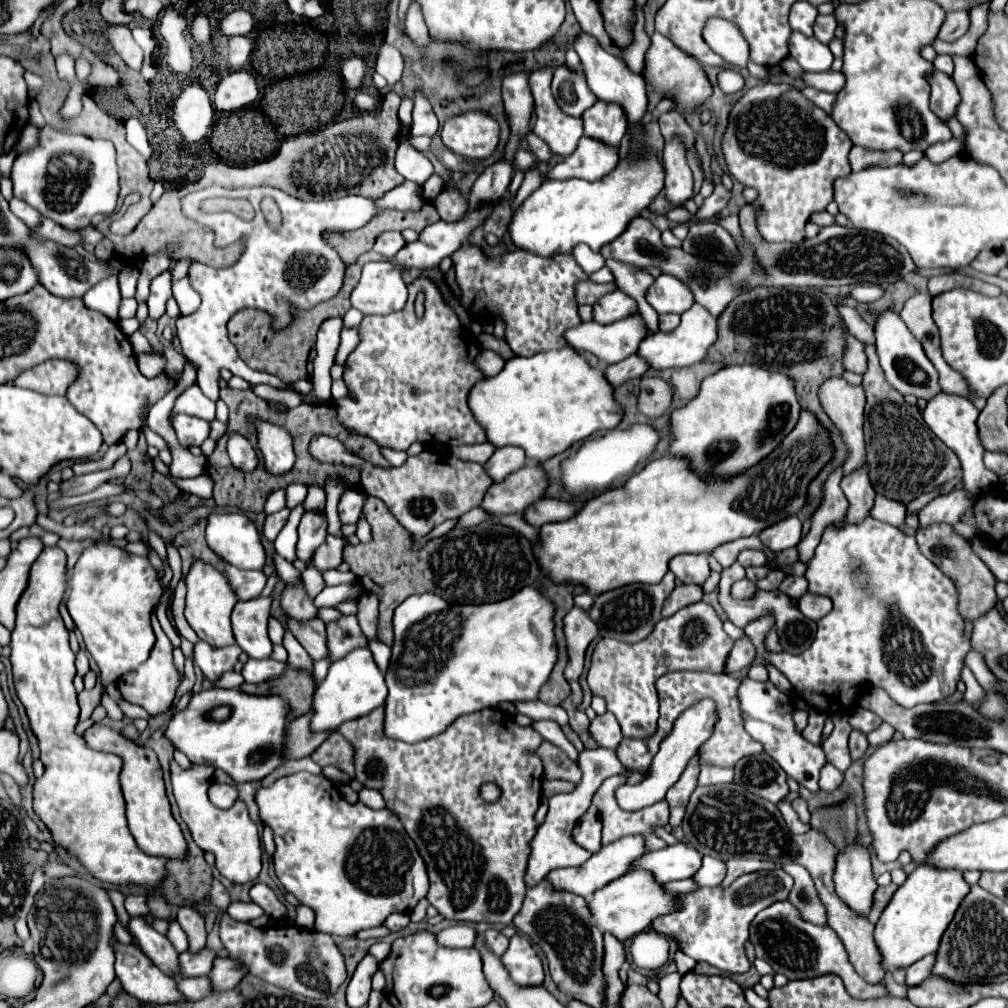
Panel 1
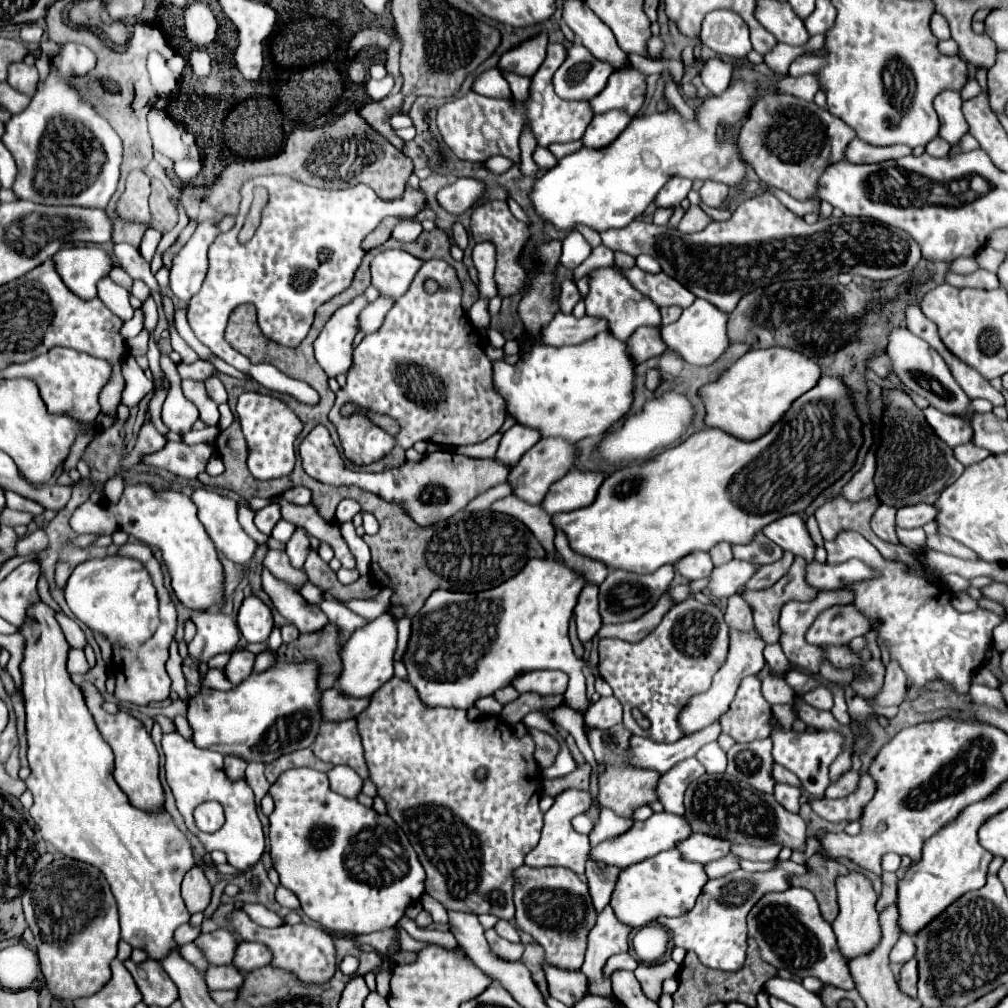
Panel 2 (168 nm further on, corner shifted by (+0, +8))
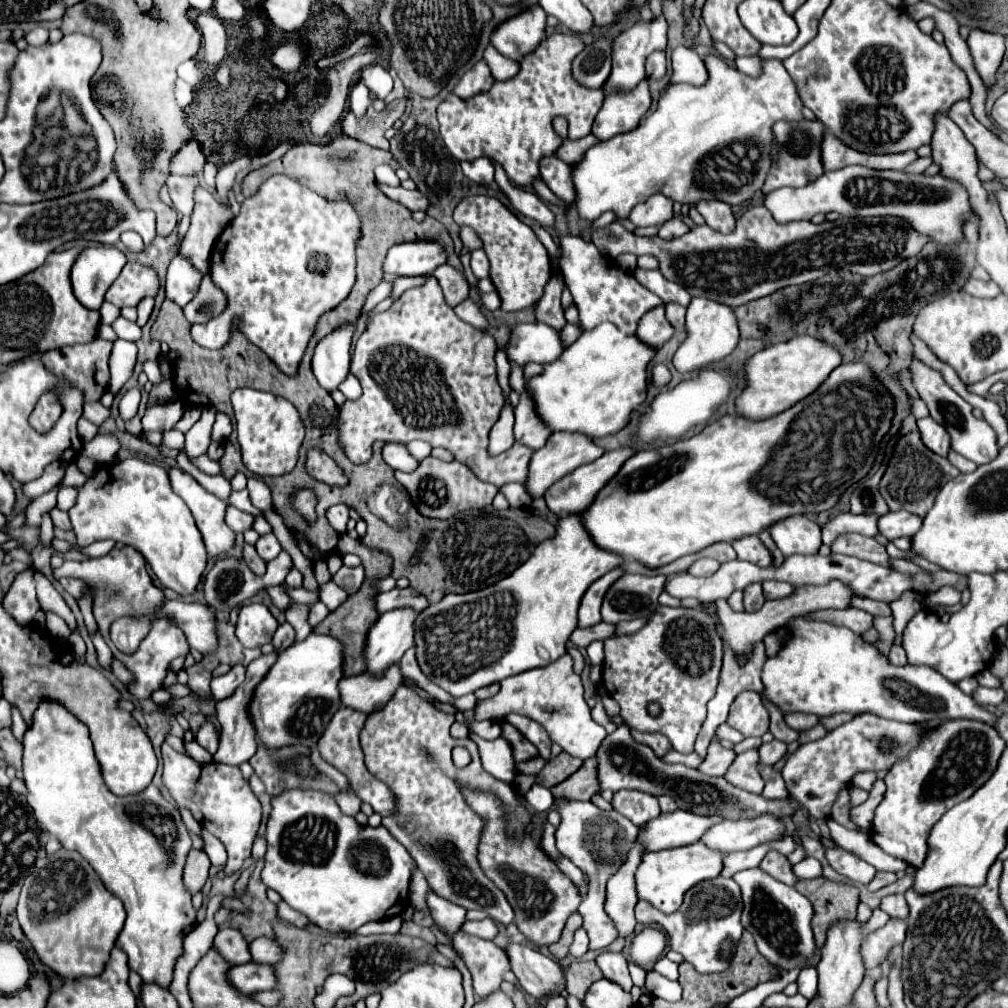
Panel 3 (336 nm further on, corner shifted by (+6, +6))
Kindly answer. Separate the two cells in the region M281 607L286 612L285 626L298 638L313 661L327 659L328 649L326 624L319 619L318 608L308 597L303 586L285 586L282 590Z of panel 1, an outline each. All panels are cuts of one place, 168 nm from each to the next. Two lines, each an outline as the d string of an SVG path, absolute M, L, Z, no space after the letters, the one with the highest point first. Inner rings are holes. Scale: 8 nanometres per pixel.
M285 586L282 590L281 607L286 616L295 619L299 624L307 624L318 615L318 608L303 586Z
M287 616L284 623L287 630L291 630L302 647L308 651L310 657L313 657L313 661L329 658L326 624L318 616L307 624L299 624Z

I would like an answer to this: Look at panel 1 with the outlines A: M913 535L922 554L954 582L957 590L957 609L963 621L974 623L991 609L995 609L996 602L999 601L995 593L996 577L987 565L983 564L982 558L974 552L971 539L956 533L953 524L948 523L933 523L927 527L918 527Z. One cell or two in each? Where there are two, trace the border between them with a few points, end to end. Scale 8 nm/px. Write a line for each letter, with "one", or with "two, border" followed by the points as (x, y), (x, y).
A: one

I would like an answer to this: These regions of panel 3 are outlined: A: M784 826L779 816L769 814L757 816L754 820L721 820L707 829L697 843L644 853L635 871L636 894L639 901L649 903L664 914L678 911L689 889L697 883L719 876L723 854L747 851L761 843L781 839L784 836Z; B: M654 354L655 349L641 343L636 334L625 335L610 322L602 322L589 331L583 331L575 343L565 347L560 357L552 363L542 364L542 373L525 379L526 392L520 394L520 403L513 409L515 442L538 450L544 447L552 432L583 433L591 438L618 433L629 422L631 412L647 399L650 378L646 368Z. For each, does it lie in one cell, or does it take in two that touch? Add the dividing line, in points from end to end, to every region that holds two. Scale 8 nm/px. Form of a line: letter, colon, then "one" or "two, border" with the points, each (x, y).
A: two, border (699, 840), (712, 850), (718, 850), (723, 853)
B: two, border (526, 392), (531, 398), (535, 412), (552, 431)

